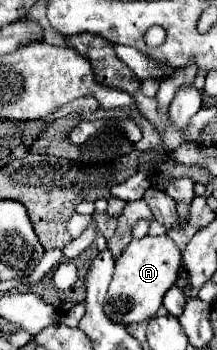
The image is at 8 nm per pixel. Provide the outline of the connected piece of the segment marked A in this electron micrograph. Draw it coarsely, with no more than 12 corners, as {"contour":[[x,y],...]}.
{"contour":[[168,235],[132,239],[116,259],[108,317],[150,321],[176,283]]}

